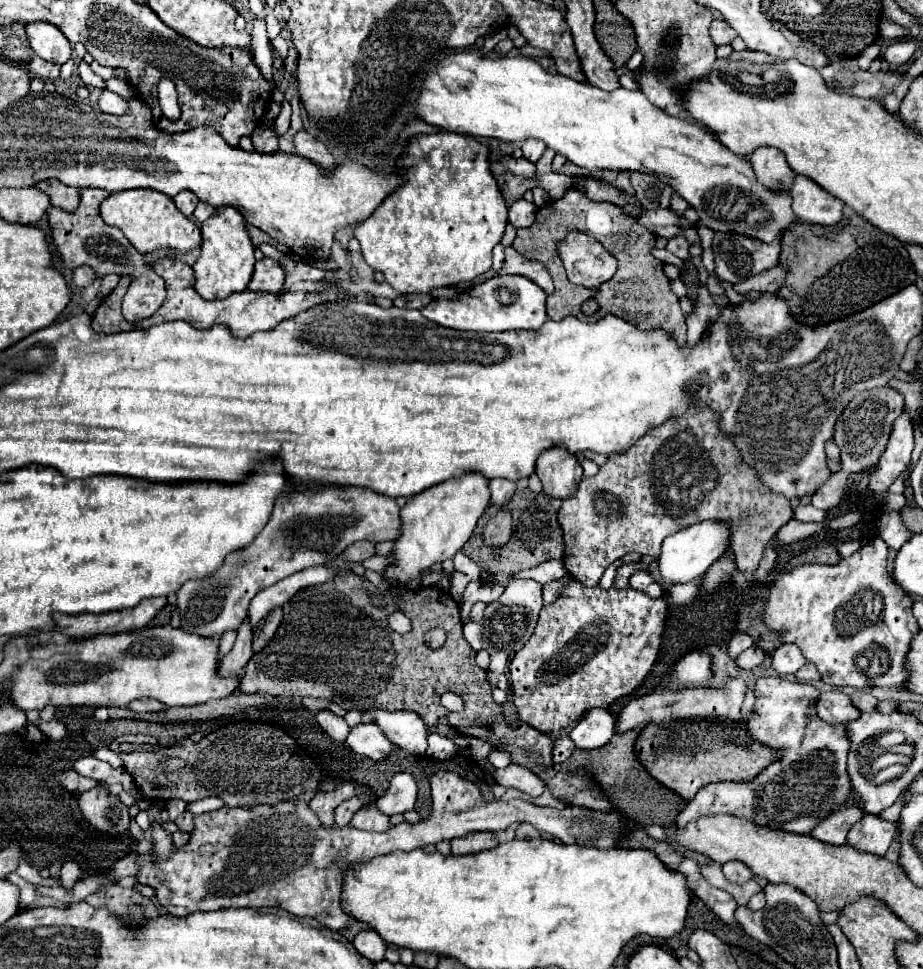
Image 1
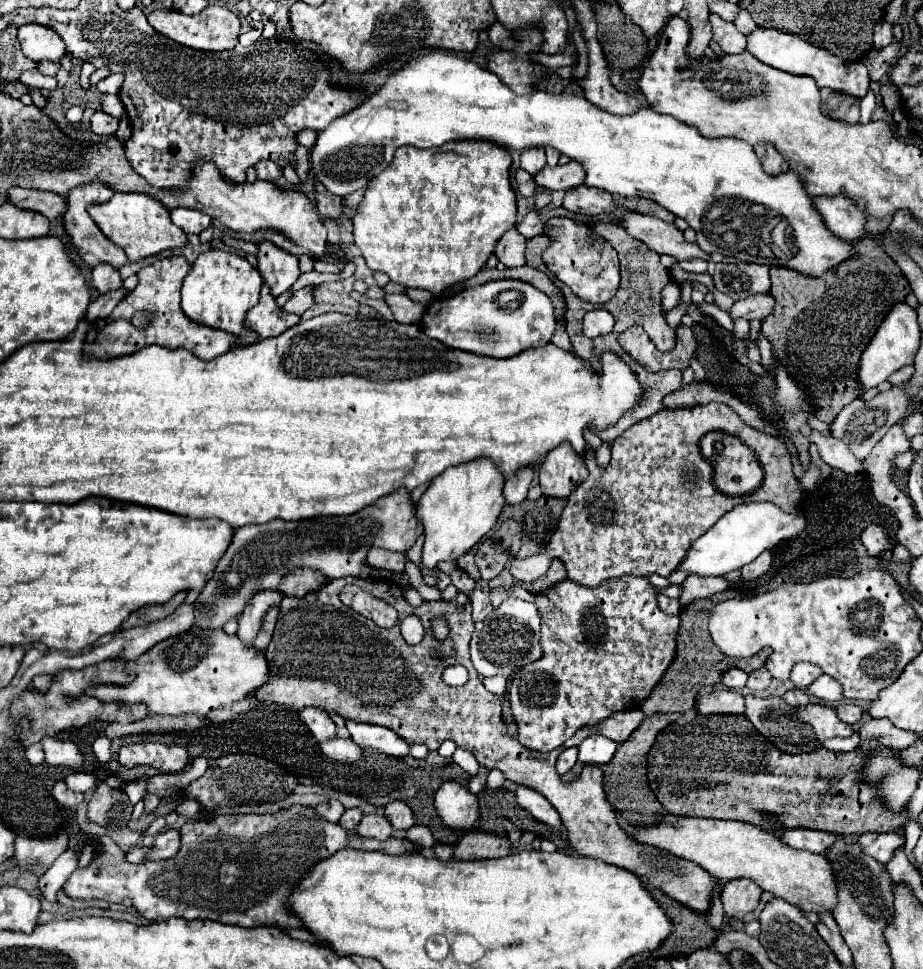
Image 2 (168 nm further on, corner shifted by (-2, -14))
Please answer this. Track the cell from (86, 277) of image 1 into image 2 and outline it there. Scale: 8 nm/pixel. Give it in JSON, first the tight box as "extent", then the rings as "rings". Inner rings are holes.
{"extent":[91,264,123,294],"rings":[[[97,264],[93,268],[93,276],[91,276],[91,284],[97,292],[105,294],[105,292],[111,292],[111,290],[117,290],[123,286],[123,280],[121,280],[121,274],[117,268],[113,268],[111,264]]]}

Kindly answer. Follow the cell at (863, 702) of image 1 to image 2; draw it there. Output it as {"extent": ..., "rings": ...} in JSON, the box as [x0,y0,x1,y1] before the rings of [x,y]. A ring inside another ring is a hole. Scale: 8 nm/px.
{"extent":[835,704,863,724],"rings":[[[841,704],[841,706],[837,706],[835,710],[837,710],[839,720],[841,720],[841,722],[847,722],[847,724],[855,724],[855,722],[859,722],[861,716],[863,716],[861,708],[855,706],[855,704]]]}

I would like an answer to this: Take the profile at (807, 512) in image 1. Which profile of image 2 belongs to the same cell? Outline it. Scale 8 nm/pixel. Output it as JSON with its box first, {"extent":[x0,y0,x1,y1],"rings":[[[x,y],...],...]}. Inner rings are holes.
{"extent":[679,502,807,576],"rings":[[[749,502],[735,506],[733,510],[729,510],[729,514],[721,516],[721,520],[691,546],[679,568],[699,576],[723,576],[731,570],[749,564],[763,550],[797,536],[805,528],[805,524],[807,522],[801,514],[787,514],[779,506],[773,506],[771,502]]]}

